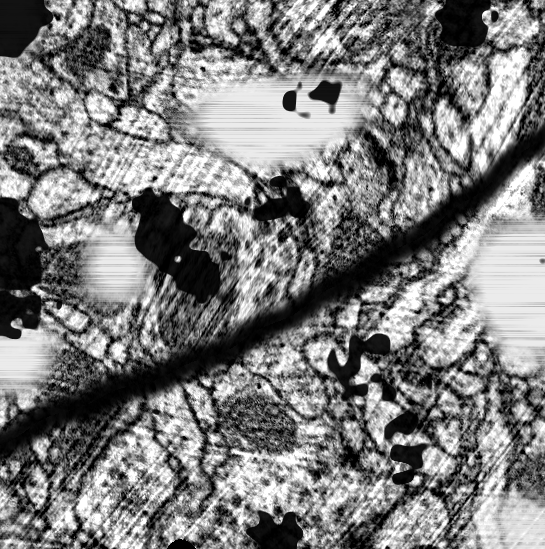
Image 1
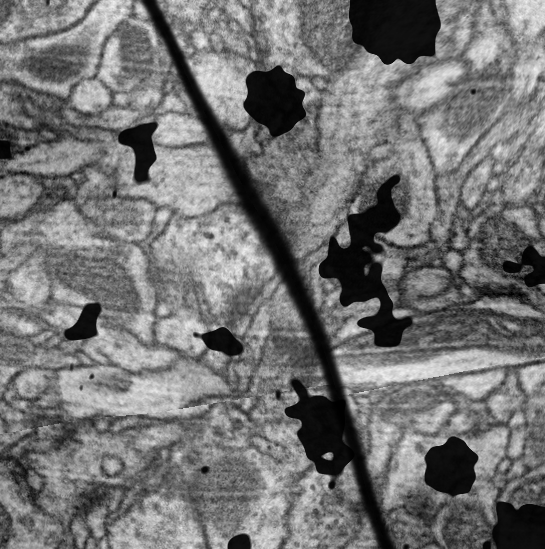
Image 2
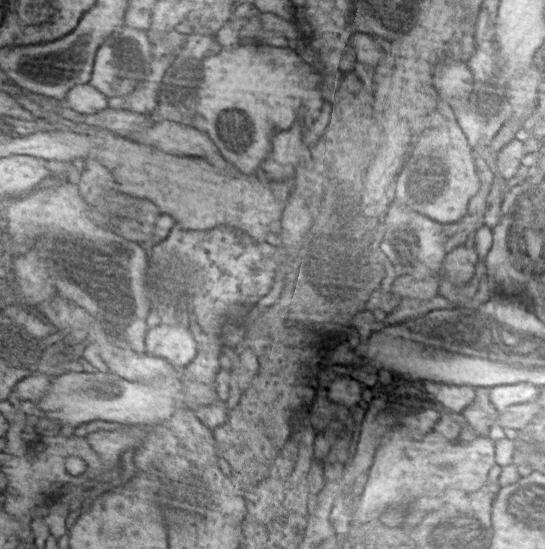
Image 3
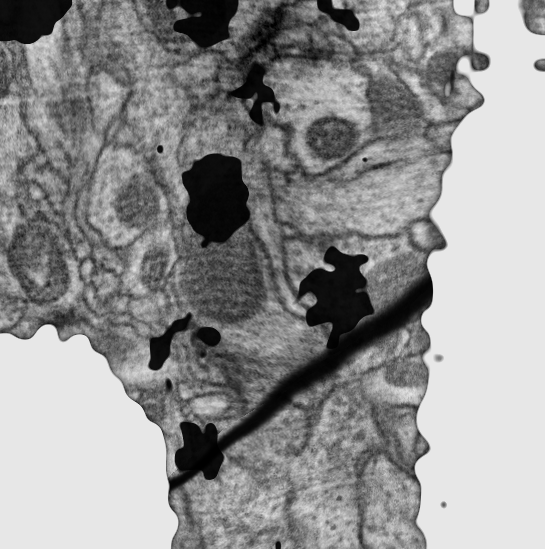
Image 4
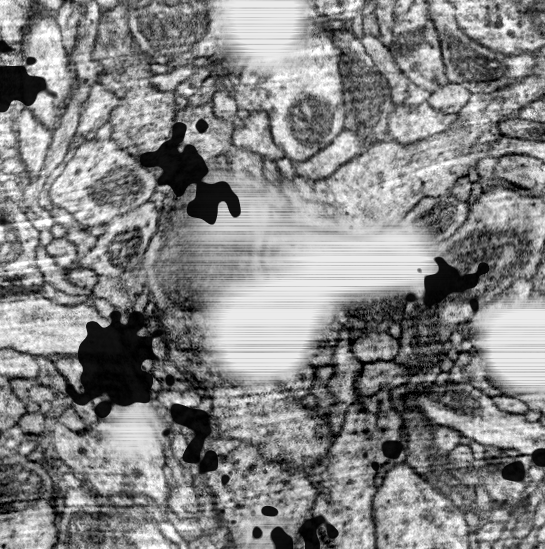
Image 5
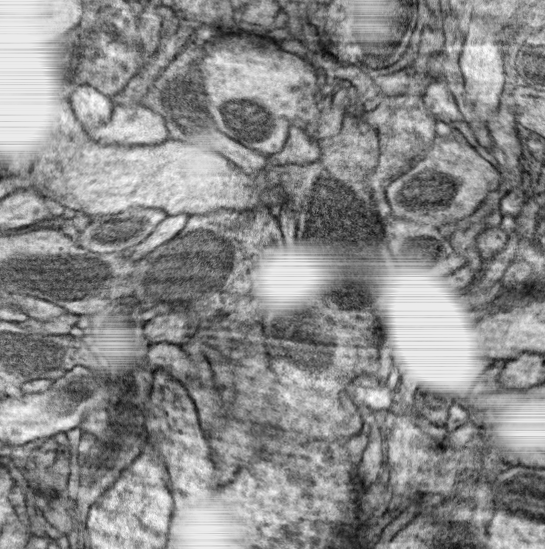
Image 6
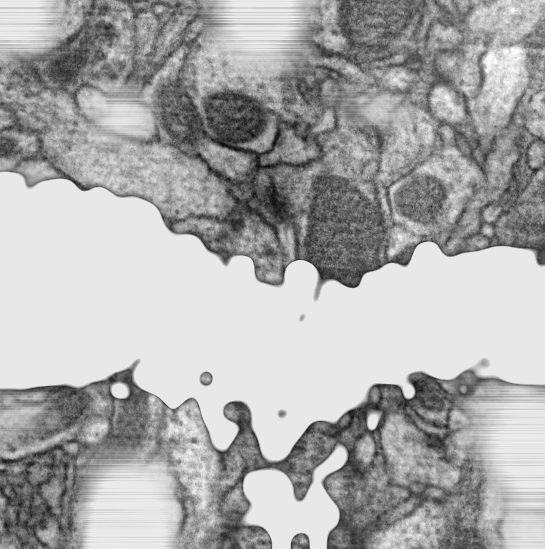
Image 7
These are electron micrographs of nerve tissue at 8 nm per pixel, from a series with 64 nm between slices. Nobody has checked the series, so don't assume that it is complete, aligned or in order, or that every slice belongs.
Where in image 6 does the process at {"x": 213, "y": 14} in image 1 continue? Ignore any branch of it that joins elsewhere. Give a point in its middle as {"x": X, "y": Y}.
{"x": 261, "y": 14}

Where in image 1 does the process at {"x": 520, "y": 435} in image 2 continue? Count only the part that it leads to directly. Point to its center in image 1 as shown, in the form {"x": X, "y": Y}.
{"x": 522, "y": 412}

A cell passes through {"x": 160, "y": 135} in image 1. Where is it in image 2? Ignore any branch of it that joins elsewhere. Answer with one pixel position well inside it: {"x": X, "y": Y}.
{"x": 119, "y": 119}

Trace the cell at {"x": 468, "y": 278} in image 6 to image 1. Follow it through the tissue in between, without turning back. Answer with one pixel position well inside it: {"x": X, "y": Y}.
{"x": 410, "y": 272}

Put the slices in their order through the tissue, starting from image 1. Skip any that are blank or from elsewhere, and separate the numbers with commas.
1, 7, 6, 5, 4, 3, 2

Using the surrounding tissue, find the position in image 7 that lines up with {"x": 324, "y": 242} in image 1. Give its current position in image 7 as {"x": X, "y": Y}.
{"x": 301, "y": 218}

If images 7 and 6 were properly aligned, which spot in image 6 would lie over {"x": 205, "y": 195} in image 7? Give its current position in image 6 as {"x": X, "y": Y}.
{"x": 225, "y": 188}

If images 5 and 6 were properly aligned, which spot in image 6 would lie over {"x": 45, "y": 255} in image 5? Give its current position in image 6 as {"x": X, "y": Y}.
{"x": 506, "y": 246}

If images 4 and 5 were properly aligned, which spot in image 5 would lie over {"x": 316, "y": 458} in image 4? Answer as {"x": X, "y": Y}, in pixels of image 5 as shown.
{"x": 337, "y": 466}

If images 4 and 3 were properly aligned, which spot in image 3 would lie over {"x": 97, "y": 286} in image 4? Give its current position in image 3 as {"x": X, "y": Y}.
{"x": 472, "y": 260}

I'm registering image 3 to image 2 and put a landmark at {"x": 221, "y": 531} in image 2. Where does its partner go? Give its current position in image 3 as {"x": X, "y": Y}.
{"x": 182, "y": 543}

